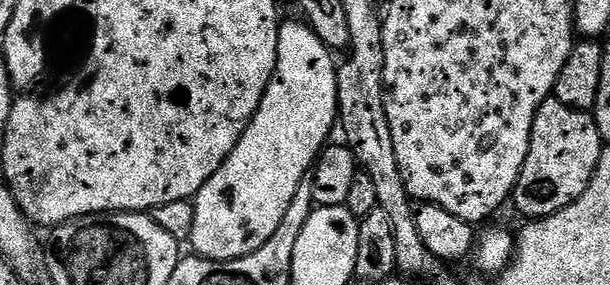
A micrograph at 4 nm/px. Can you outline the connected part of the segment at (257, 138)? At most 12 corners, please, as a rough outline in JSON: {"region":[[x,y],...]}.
{"region":[[282,23],[271,82],[188,243],[255,254],[330,143],[334,53]]}

